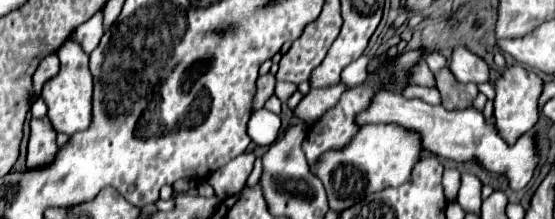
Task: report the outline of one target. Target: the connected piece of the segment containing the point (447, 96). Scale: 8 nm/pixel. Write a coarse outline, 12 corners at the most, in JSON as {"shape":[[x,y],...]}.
{"shape":[[450,68],[434,72],[444,108],[472,106],[476,86],[456,82]]}

